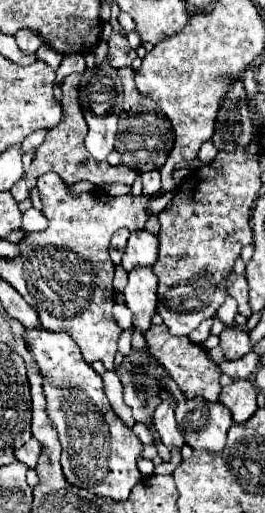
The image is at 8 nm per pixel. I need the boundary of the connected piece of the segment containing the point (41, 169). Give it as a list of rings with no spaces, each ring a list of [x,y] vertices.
[[[74,73],[74,75],[66,77],[66,81],[62,83],[62,93],[64,93],[64,99],[62,99],[62,121],[60,121],[60,125],[56,125],[56,127],[52,127],[48,131],[44,143],[38,147],[38,153],[36,153],[30,169],[24,173],[24,181],[26,181],[30,191],[36,187],[38,177],[44,175],[46,171],[58,173],[66,185],[74,185],[78,181],[90,181],[94,185],[100,185],[100,183],[126,183],[126,185],[132,185],[136,175],[138,175],[134,169],[130,169],[126,165],[112,167],[106,161],[96,161],[86,151],[86,147],[84,147],[86,121],[84,121],[84,115],[82,115],[82,109],[80,109],[80,103],[78,103],[80,77],[82,77],[80,73]]]

